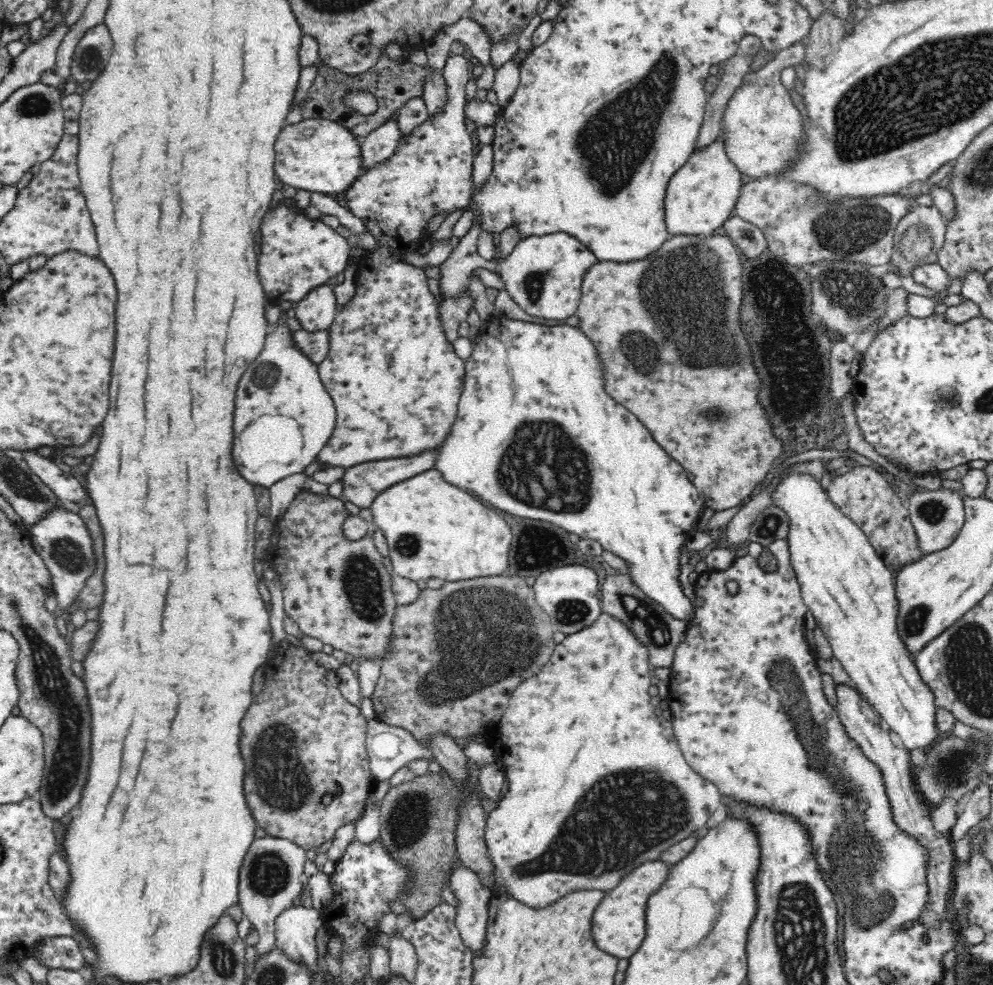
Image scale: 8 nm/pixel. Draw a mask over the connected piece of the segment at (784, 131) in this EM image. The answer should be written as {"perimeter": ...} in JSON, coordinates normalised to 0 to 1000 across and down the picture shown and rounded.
{"perimeter":[[[814,38],[791,51],[776,57],[764,72],[754,71],[750,75],[747,87],[738,95],[727,116],[727,139],[729,139],[731,156],[747,177],[753,179],[778,179],[794,172],[798,160],[803,160],[808,138],[808,118],[798,106],[794,91],[785,81],[789,69],[810,65]]]}

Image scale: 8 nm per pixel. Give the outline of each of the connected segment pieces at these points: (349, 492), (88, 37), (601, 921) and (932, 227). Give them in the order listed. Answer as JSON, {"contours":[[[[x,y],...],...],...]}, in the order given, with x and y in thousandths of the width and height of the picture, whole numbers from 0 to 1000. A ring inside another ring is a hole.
{"contours":[[[[435,456],[421,462],[413,462],[412,464],[366,469],[359,473],[350,474],[346,477],[346,481],[342,487],[344,488],[344,504],[364,517],[373,517],[374,510],[377,510],[380,502],[389,497],[392,493],[397,493],[397,490],[408,488],[417,482],[429,479],[429,477],[437,476],[440,461],[441,457]]],[[[106,23],[91,27],[79,42],[70,65],[70,80],[78,86],[95,82],[112,58],[114,41]]],[[[651,875],[642,879],[642,883],[636,883],[626,895],[610,908],[610,916],[602,920],[602,928],[598,928],[598,954],[602,956],[602,962],[610,969],[622,971],[622,973],[634,973],[647,958],[650,952],[649,926],[651,926],[651,914],[657,906],[661,906],[671,894],[673,889],[673,877],[669,875]]],[[[924,207],[908,221],[900,237],[900,252],[897,258],[897,264],[904,268],[908,281],[916,280],[916,274],[920,270],[943,267],[943,258],[951,248],[953,227],[953,221],[942,208]]]]}

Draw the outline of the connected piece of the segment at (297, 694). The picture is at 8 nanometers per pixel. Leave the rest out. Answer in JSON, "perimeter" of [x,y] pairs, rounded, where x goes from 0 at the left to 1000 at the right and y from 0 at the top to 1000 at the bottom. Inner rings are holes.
{"perimeter":[[[287,653],[283,655],[278,664],[273,666],[266,677],[267,695],[261,704],[256,705],[254,715],[243,733],[244,747],[241,749],[241,761],[243,761],[242,766],[245,769],[245,774],[248,776],[246,805],[248,805],[248,813],[250,814],[250,819],[252,819],[253,828],[257,830],[260,840],[264,840],[271,850],[292,853],[309,864],[312,861],[319,861],[330,855],[344,839],[356,836],[367,827],[367,814],[374,807],[379,795],[374,786],[372,768],[368,758],[370,731],[365,727],[361,716],[355,716],[345,708],[341,699],[342,689],[339,687],[339,682],[321,675],[314,669],[312,662],[306,657]],[[328,807],[334,809],[334,813],[329,818],[325,816],[325,809]]]}

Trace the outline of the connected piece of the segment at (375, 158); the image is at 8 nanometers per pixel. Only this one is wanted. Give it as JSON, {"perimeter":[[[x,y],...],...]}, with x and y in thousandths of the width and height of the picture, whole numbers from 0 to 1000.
{"perimeter":[[[396,119],[371,138],[366,139],[364,142],[364,158],[367,173],[365,175],[395,158],[406,138],[401,123]]]}

